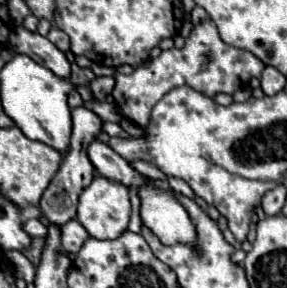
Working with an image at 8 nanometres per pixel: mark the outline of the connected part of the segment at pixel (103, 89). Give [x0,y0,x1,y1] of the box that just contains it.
[89,76,115,100]

